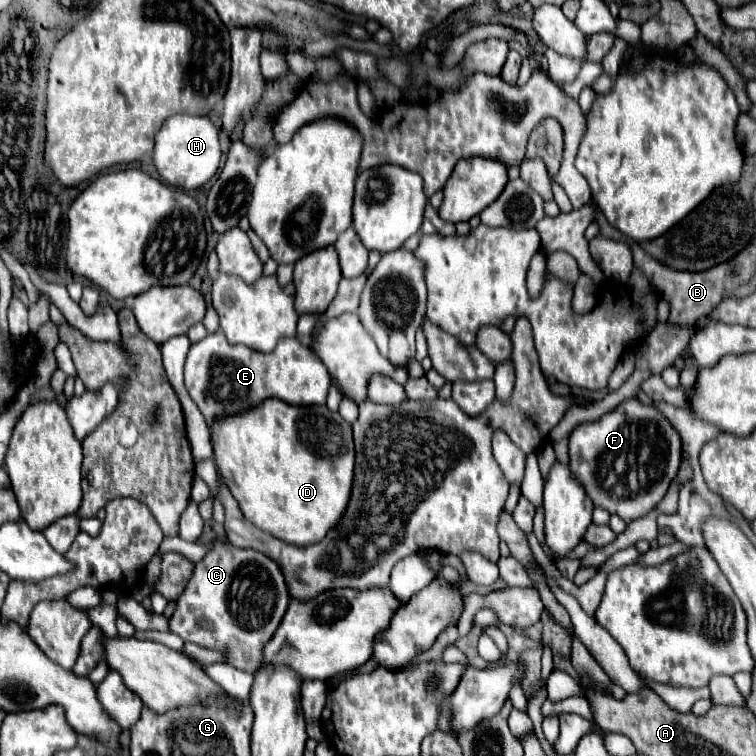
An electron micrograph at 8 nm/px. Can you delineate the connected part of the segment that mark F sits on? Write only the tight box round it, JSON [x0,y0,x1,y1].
[568,398,682,522]

